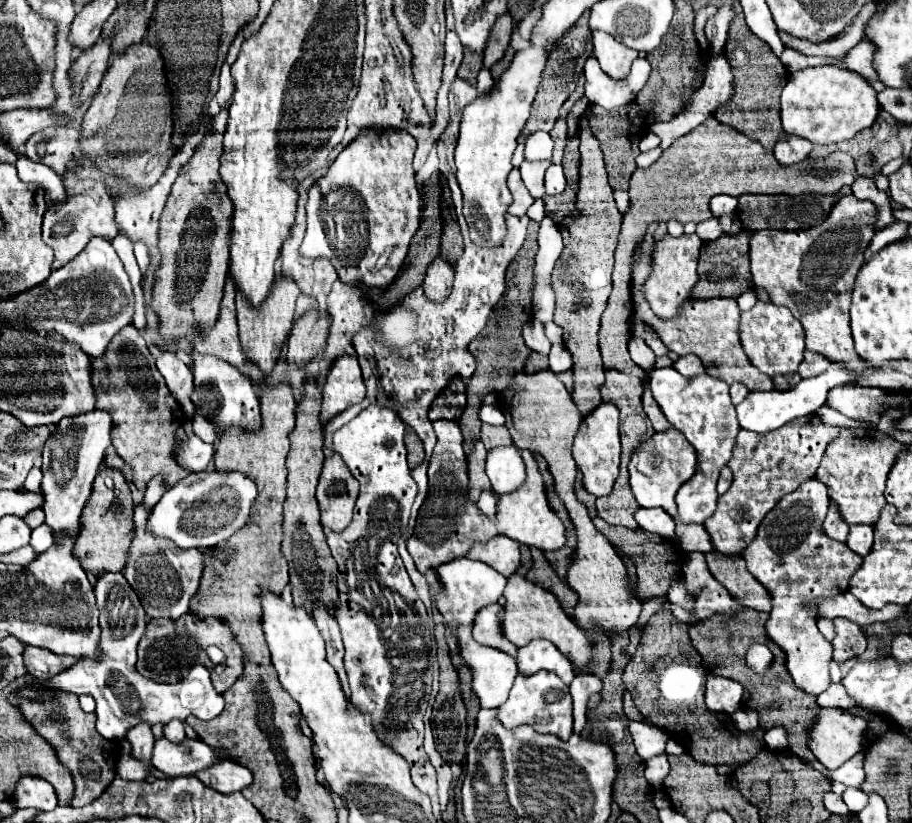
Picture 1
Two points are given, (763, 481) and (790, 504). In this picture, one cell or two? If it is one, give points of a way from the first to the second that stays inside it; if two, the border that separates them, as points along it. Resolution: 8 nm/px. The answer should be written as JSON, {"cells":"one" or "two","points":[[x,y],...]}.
{"cells":"two","points":[[770,513],[771,509],[774,509],[775,505],[778,505],[779,501],[785,495],[795,492],[795,489],[798,489],[799,486]]}

